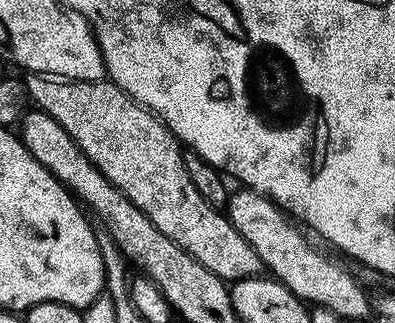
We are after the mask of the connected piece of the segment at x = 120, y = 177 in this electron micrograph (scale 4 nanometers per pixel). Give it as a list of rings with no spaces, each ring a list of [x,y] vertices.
[[[32,74],[26,83],[29,101],[39,111],[50,113],[96,163],[100,173],[122,190],[170,242],[178,242],[190,258],[202,262],[206,270],[225,282],[261,275],[262,265],[258,254],[254,254],[254,246],[234,230],[221,209],[212,207],[198,194],[194,182],[190,182],[190,174],[186,174],[181,145],[143,104],[137,104],[107,79],[61,82],[43,74]]]

